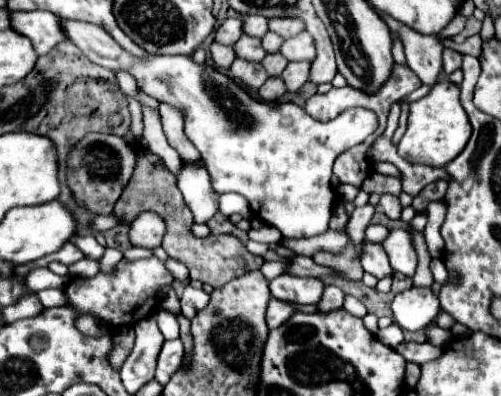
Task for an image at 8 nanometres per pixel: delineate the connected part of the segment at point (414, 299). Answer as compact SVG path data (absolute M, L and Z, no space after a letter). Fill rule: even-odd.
M412 287L408 291L402 291L392 301L392 313L394 323L408 331L424 329L432 317L438 313L440 303L438 297L428 289Z

